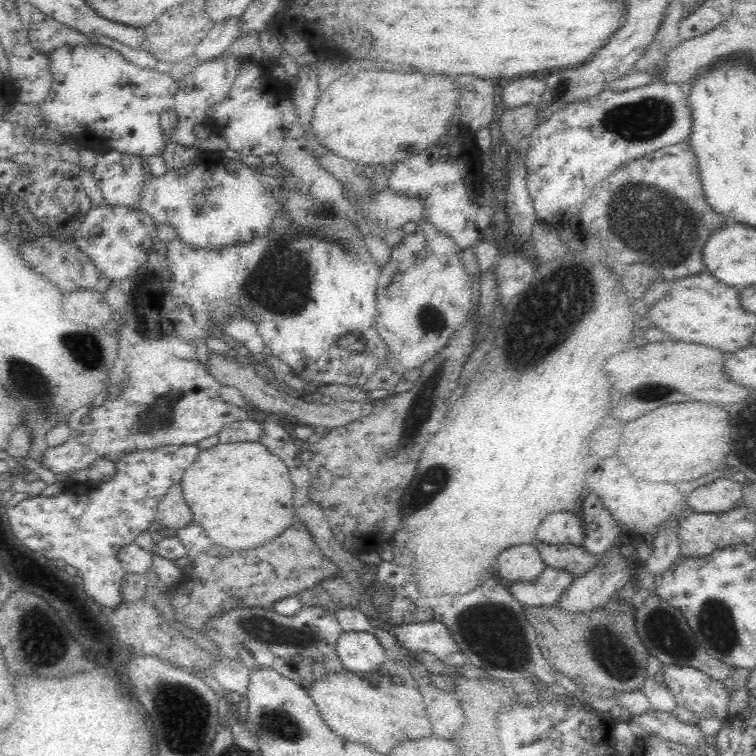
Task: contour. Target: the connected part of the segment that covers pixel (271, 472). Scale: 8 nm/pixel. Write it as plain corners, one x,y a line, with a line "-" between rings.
260,442
218,443
214,448
202,450
198,460
184,472
182,478
182,494
192,514
210,536
210,542
224,542
226,548
256,548
266,542
272,542
284,528
294,522
294,506
292,494
294,484
288,476
288,468
284,462
270,454

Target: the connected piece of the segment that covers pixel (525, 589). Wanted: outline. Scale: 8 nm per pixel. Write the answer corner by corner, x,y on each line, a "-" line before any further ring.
546,567
536,584
522,582
505,583
507,590
524,607
541,607
554,605
573,582
568,572
558,572

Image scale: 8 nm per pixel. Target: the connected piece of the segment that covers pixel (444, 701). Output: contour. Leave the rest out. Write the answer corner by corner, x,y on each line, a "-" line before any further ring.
428,685
421,695
426,704
425,710
428,710
428,716
432,720
434,734
442,738
446,734
456,734
464,724
464,714
451,692
444,692
435,686

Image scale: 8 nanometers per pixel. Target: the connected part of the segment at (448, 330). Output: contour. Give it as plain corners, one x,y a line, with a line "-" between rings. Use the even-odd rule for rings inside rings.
426,218
417,221
416,232
406,234
402,242
388,250
388,260
382,263
377,282
378,314
375,321
380,339
388,347
385,372
396,372
403,378
407,371
421,368
425,362
446,348
452,335
467,322
476,300
476,286
466,272
461,252
462,249
450,237
438,232

